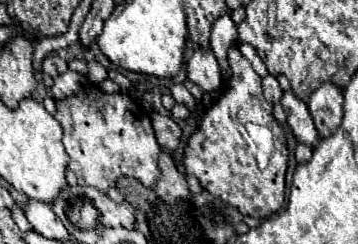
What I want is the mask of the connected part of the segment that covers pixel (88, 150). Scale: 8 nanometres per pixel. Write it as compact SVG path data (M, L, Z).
M84 85L76 95L66 97L64 101L56 101L56 119L64 129L64 149L66 155L70 157L68 167L76 173L78 185L92 185L100 191L106 191L116 183L118 177L136 177L144 187L154 187L156 181L160 179L160 169L158 169L158 155L160 155L160 145L156 143L154 129L150 123L150 117L140 109L140 105L126 93L104 93L100 91L98 85Z

